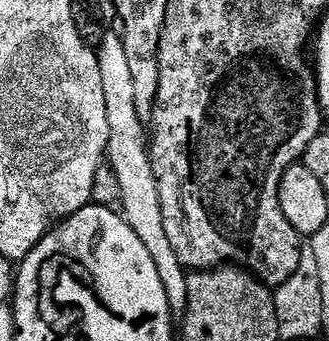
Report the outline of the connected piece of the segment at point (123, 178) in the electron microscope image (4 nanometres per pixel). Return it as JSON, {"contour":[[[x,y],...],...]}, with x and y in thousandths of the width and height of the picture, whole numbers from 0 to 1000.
{"contour":[[[337,94],[319,97],[301,144],[292,147],[292,173],[310,211],[310,273],[322,279],[322,352],[334,364],[322,475],[340,487],[359,522],[365,622],[462,754],[492,839],[505,850],[508,891],[523,924],[547,933],[565,909],[574,868],[568,801],[529,748],[529,733],[517,727],[517,704],[508,701],[502,657],[492,648],[489,587],[480,578],[459,449],[450,443],[444,375],[435,349],[416,337],[416,311],[407,305],[407,246],[398,243],[395,188],[386,185],[374,111]]]}

